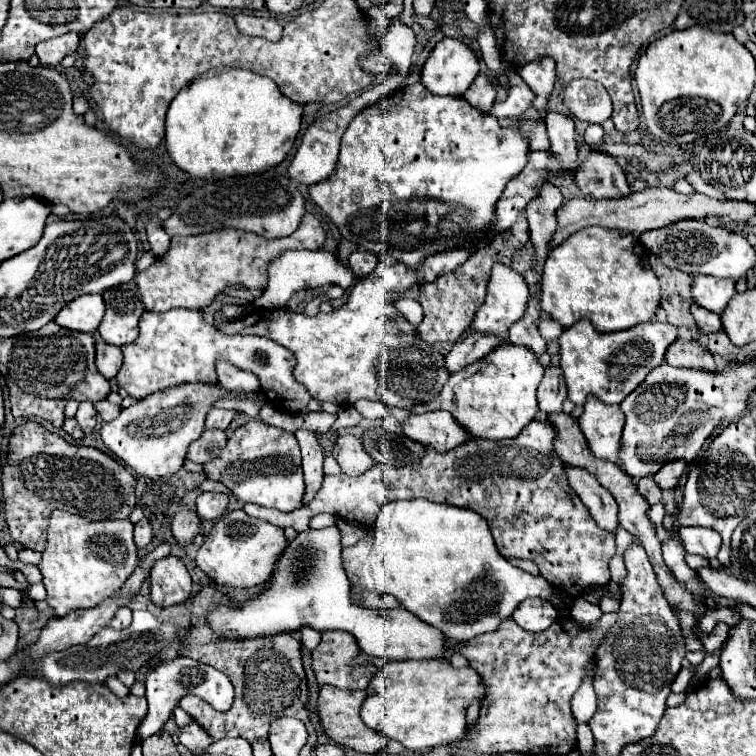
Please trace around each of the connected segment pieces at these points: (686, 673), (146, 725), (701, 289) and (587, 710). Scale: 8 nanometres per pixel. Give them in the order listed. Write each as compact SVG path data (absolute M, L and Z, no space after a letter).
M693 666L690 668L681 668L677 677L675 677L675 681L673 681L671 685L671 690L674 693L682 693L686 692L688 689L688 682L690 678L693 676Z
M177 657L173 661L167 663L159 663L155 669L151 669L147 673L147 681L145 681L145 697L149 703L149 713L145 717L145 721L139 725L139 733L141 739L147 739L151 735L155 735L157 731L161 731L161 727L165 725L165 721L169 719L169 715L173 713L177 701L185 695L197 695L203 701L207 701L215 711L227 711L233 703L233 685L229 681L229 677L221 671L217 671L215 667L203 665L195 659L189 657Z
M699 275L691 283L691 295L697 305L707 311L721 313L729 299L735 295L735 283L729 279L715 279L709 275Z
M587 679L585 685L571 699L571 711L573 711L573 717L575 717L577 725L589 721L593 717L595 709L597 709L597 697L595 697L591 681Z

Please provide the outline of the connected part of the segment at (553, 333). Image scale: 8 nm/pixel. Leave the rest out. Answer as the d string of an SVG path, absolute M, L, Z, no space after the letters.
M540 319L538 323L539 333L546 341L558 339L563 332L563 327L555 320Z

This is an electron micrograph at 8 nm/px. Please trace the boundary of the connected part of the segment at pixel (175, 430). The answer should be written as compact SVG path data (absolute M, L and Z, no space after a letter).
M185 383L157 391L135 405L121 409L121 415L103 423L101 439L105 447L123 461L129 469L143 477L167 477L181 469L185 453L191 441L195 441L205 429L205 415L211 409L213 399L219 399L225 389L219 385L193 385Z

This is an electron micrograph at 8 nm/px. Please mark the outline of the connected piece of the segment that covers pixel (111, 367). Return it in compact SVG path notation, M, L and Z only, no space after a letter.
M95 335L95 339L97 339L97 345L95 345L97 347L97 369L101 371L105 379L115 379L123 365L123 353L115 345L101 341L101 337Z

